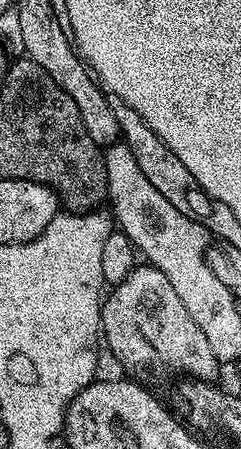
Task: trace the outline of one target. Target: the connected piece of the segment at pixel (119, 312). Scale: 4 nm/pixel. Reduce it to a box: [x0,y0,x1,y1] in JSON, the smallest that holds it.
[100,263,222,382]

